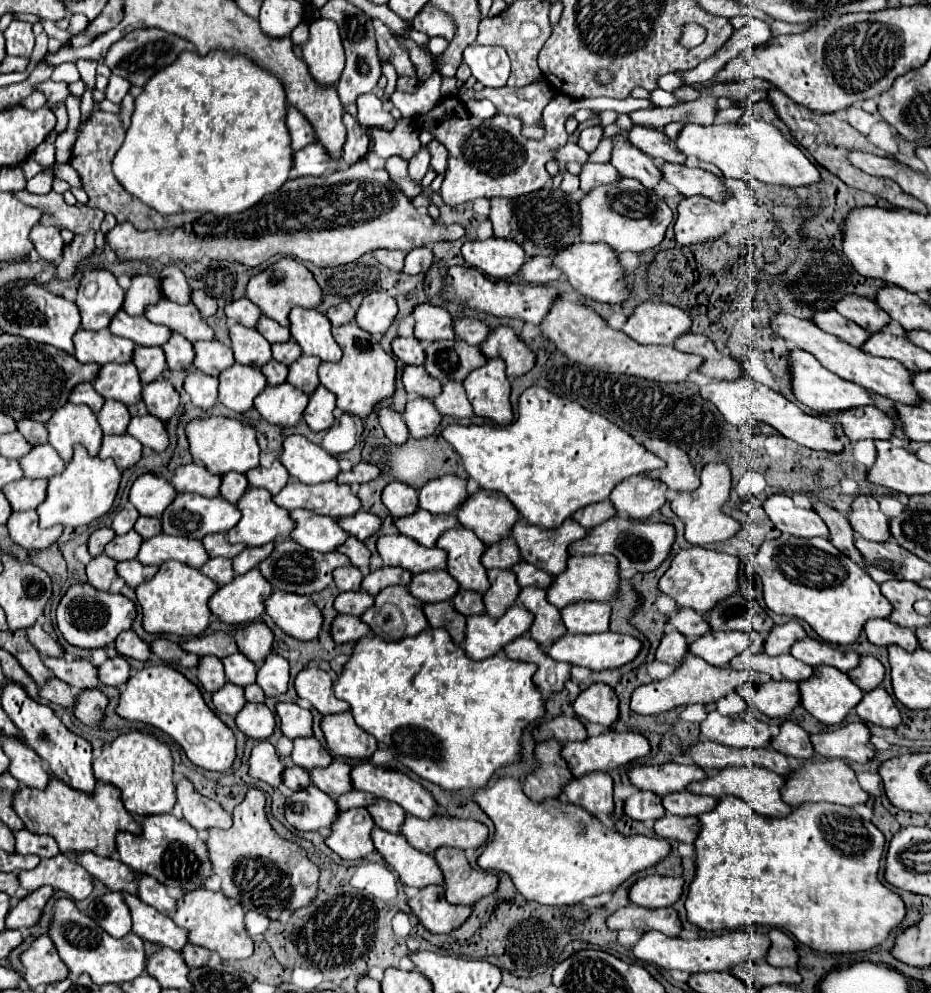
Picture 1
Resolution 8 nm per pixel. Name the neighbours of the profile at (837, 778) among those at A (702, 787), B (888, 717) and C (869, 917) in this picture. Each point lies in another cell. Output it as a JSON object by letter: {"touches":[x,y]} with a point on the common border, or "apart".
{"A":{"touches":[782,797]},"B":"apart","C":{"touches":[823,801]}}

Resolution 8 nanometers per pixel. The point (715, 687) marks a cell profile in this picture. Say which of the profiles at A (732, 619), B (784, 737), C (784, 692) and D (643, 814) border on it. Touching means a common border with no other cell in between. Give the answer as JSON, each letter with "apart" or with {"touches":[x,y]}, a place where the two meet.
{"A":"apart","B":"apart","C":{"touches":[751,683]},"D":"apart"}

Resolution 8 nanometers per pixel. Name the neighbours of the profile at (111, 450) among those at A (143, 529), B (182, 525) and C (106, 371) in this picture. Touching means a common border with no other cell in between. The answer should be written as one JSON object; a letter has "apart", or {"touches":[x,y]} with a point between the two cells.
{"A":"apart","B":"apart","C":"apart"}

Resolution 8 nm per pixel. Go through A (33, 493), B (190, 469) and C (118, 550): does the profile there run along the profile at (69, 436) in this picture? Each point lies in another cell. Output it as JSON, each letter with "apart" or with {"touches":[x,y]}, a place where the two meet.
{"A":"apart","B":"apart","C":"apart"}

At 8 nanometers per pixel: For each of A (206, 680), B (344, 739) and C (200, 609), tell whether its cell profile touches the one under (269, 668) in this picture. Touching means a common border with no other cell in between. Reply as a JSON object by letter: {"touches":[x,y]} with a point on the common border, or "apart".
{"A":"apart","B":"apart","C":"apart"}

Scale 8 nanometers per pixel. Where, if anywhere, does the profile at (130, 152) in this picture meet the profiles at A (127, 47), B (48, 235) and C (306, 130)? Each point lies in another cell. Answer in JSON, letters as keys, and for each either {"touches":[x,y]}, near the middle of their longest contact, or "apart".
{"A":{"touches":[168,65]},"B":"apart","C":{"touches":[289,129]}}

